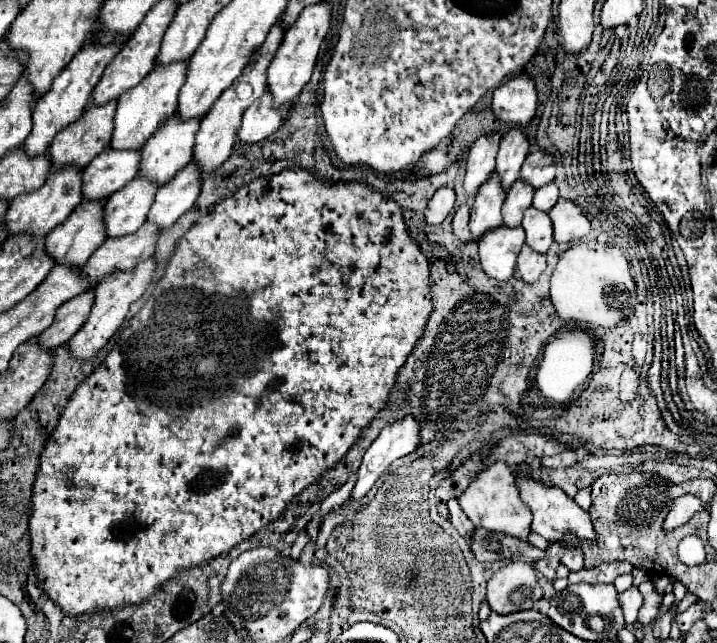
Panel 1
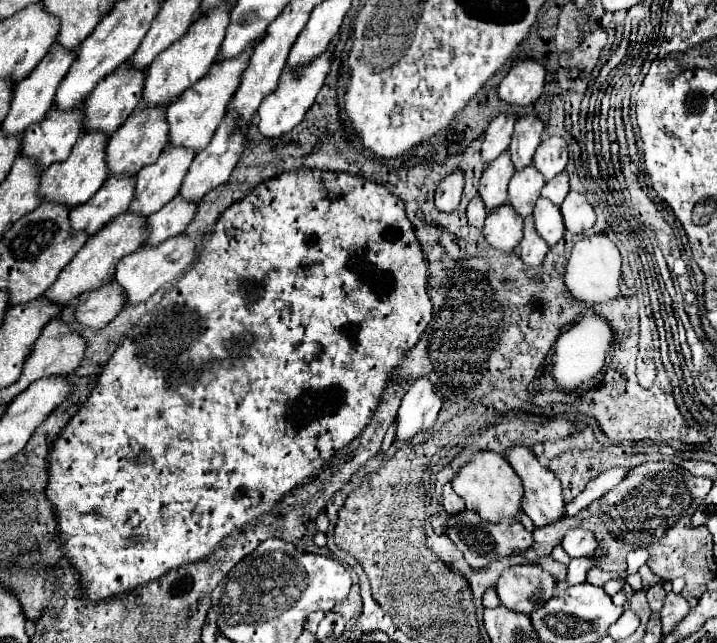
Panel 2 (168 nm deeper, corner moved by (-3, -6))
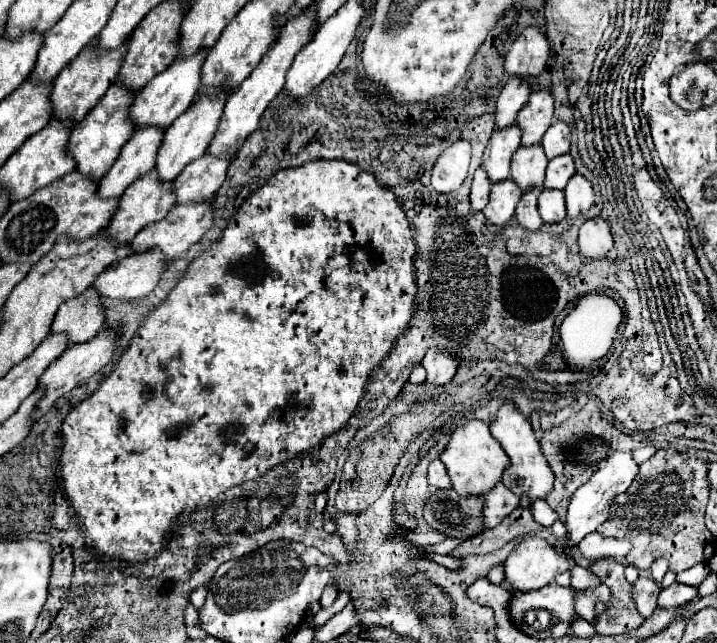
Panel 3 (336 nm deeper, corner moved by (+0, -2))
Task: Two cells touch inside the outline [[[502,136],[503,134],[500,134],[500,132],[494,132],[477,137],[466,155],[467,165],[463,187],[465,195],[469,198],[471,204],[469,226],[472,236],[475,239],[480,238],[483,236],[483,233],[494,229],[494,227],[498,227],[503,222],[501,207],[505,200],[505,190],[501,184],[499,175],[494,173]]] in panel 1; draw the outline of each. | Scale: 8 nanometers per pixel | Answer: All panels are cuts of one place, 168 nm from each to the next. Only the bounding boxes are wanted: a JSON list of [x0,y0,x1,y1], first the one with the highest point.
[[464,132,503,199],[469,173,505,238]]

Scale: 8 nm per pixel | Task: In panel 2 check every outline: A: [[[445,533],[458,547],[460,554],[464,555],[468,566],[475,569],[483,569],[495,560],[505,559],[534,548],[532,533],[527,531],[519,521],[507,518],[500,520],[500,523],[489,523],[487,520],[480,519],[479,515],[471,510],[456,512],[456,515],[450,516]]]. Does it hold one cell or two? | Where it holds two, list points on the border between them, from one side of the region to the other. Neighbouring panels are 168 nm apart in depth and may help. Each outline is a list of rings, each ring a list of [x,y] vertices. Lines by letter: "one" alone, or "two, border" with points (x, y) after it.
A: one

